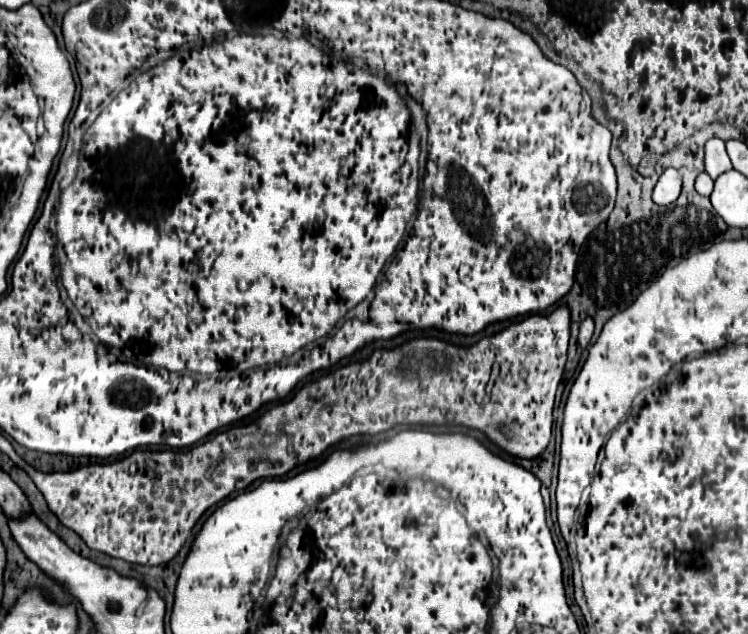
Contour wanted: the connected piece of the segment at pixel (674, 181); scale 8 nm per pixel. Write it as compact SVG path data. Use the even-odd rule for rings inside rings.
M668 168L668 170L660 176L660 180L658 180L656 188L654 188L652 198L654 198L656 204L666 206L666 204L676 202L678 196L680 196L680 192L682 192L682 176L680 176L678 170Z

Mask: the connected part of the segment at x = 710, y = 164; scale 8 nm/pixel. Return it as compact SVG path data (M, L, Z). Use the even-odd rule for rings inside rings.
M712 138L706 142L706 172L716 180L720 174L732 170L732 162L724 150L724 140L720 138Z

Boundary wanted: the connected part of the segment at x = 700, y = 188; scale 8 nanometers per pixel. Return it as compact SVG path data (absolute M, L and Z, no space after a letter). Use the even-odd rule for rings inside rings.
M704 172L696 178L696 192L702 194L702 196L710 196L714 190L714 180Z

